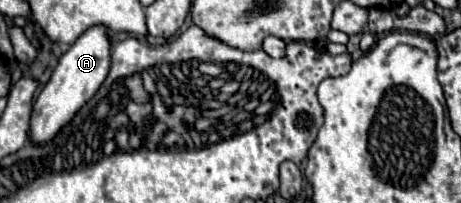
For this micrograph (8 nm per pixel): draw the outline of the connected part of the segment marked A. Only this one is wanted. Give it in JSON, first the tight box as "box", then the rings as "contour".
{"box":[28,25,110,145],"contour":[[[102,25],[90,27],[84,31],[76,43],[60,57],[50,81],[44,85],[42,93],[38,95],[32,115],[30,115],[30,129],[28,129],[28,139],[34,145],[44,145],[52,141],[66,123],[78,113],[78,109],[88,103],[102,81],[106,79],[110,69],[110,43],[108,43],[108,33]]]}

